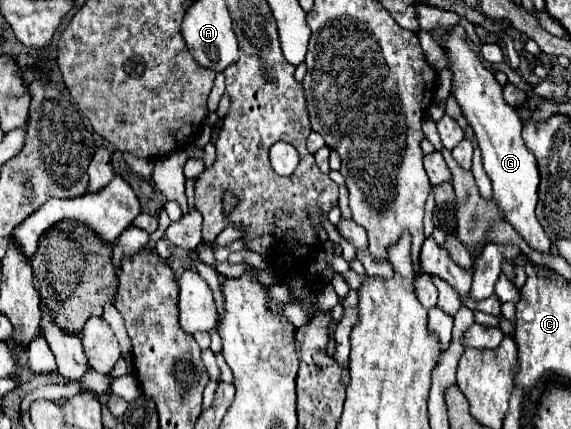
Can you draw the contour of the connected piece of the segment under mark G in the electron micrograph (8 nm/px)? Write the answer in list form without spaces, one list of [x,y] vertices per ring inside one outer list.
[[[455,25],[447,37],[445,51],[451,61],[453,71],[453,95],[459,101],[463,115],[477,135],[477,143],[483,153],[483,165],[487,175],[493,181],[493,197],[499,209],[505,213],[507,221],[521,233],[521,237],[539,251],[549,251],[551,241],[543,233],[537,217],[537,187],[539,187],[539,169],[535,155],[527,149],[521,137],[523,123],[513,107],[509,107],[503,99],[503,87],[495,81],[493,73],[483,65],[481,57],[469,49],[465,43],[463,27]]]

